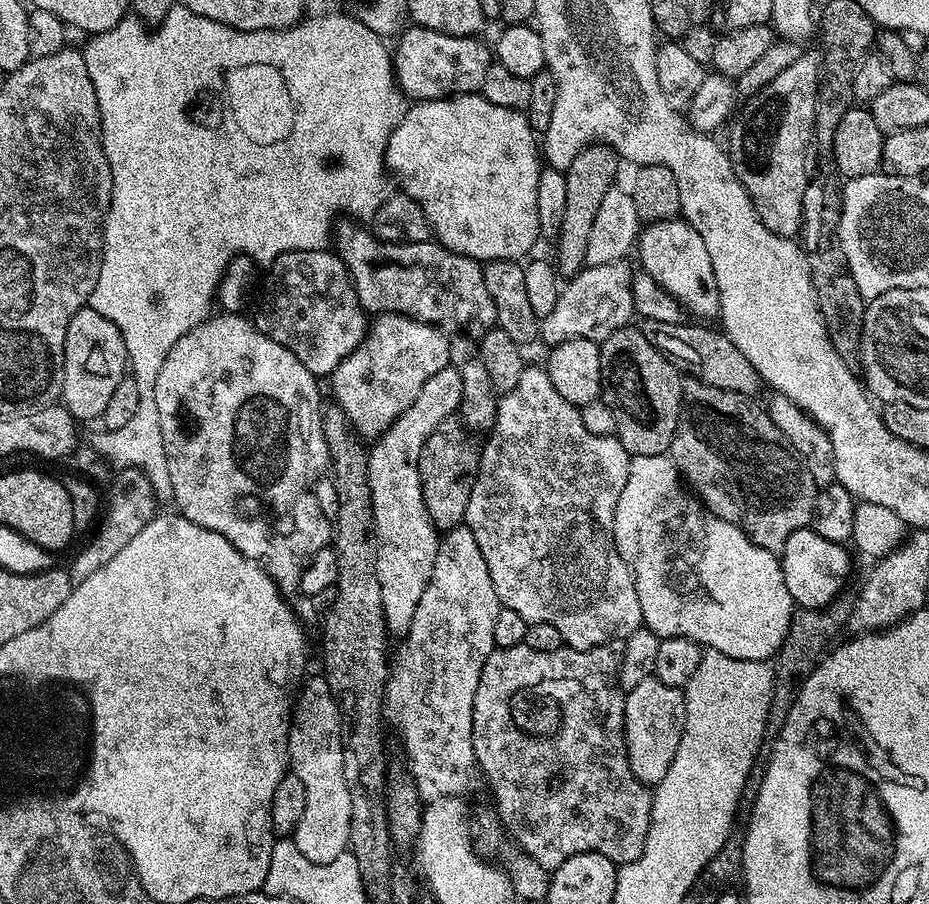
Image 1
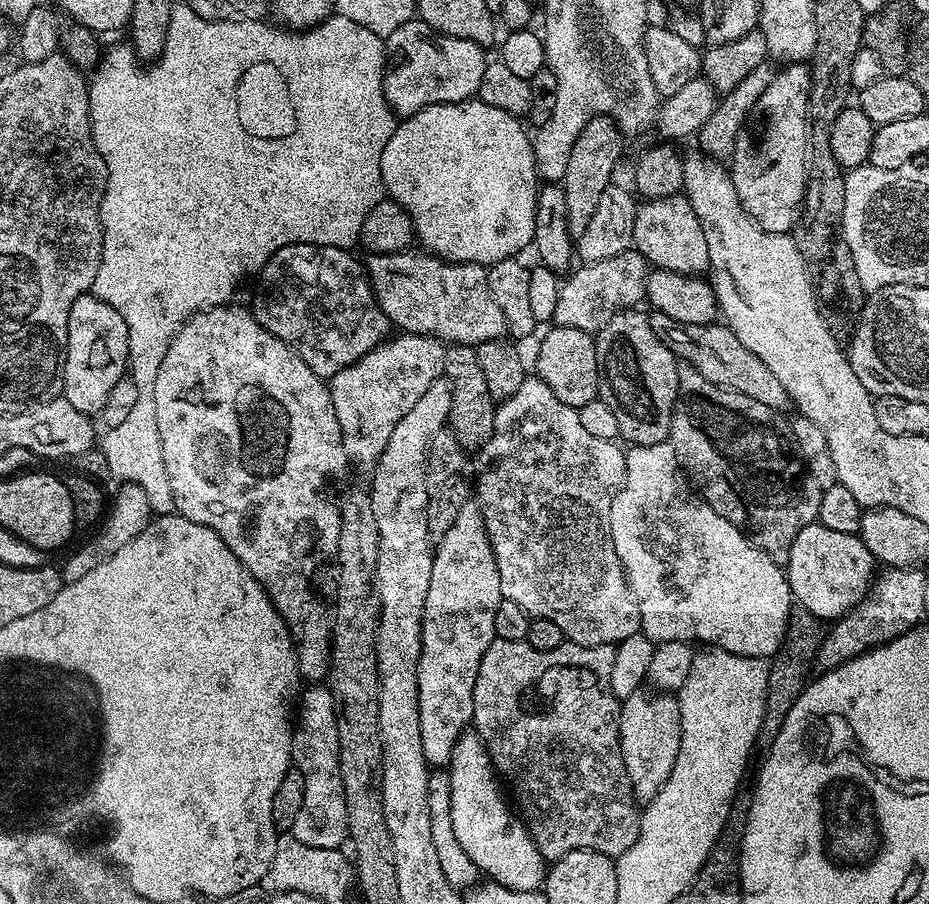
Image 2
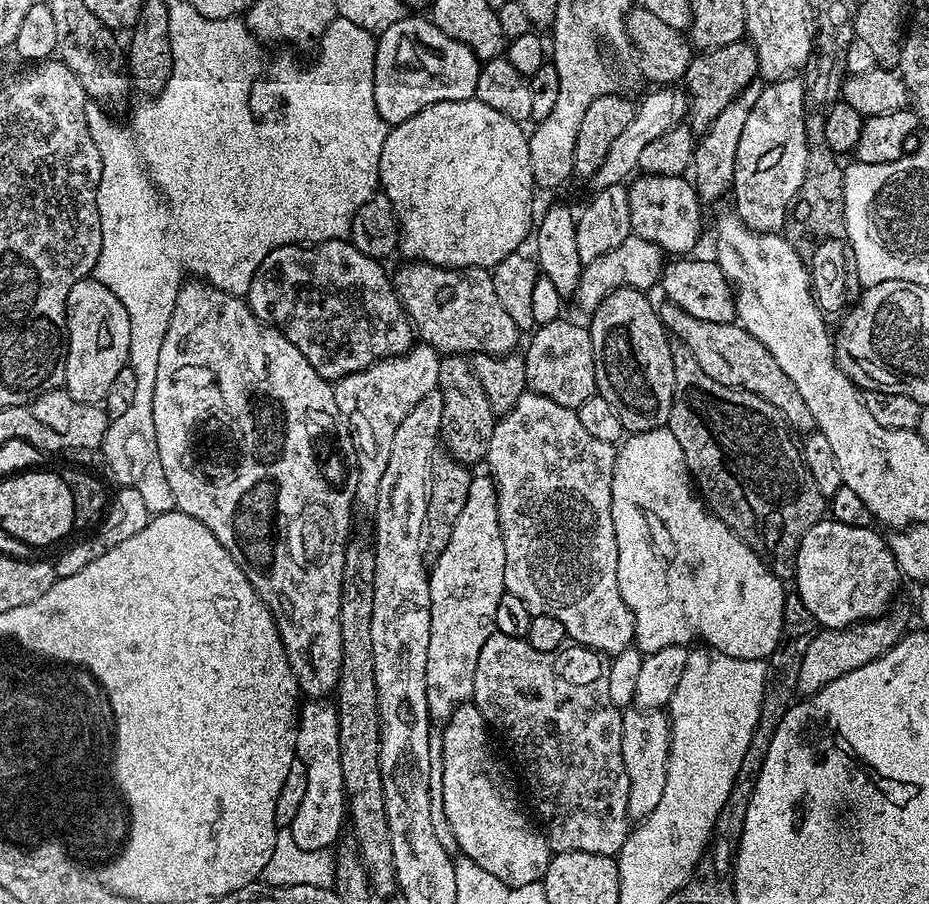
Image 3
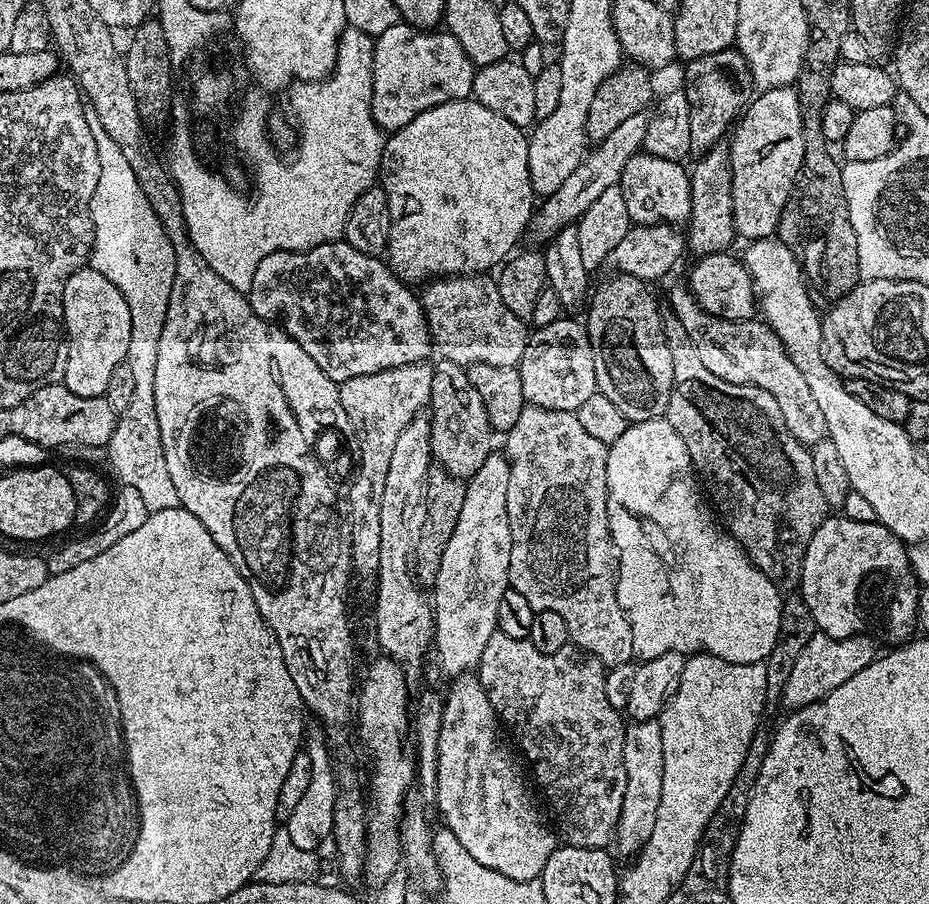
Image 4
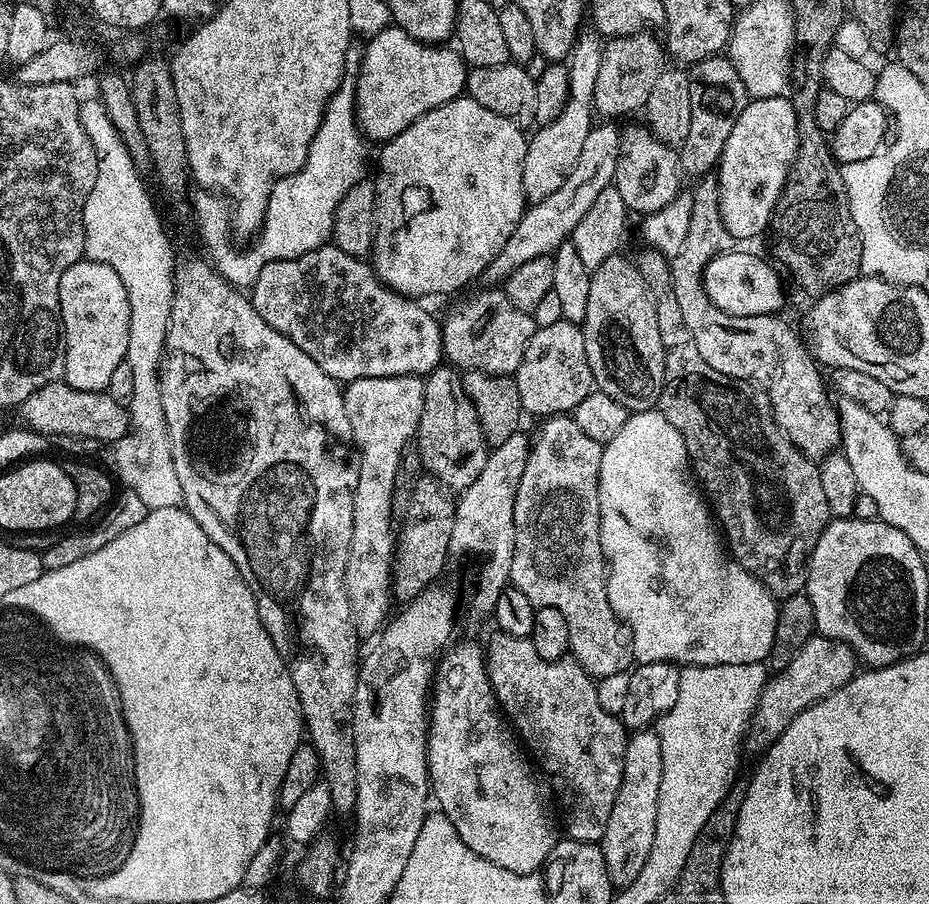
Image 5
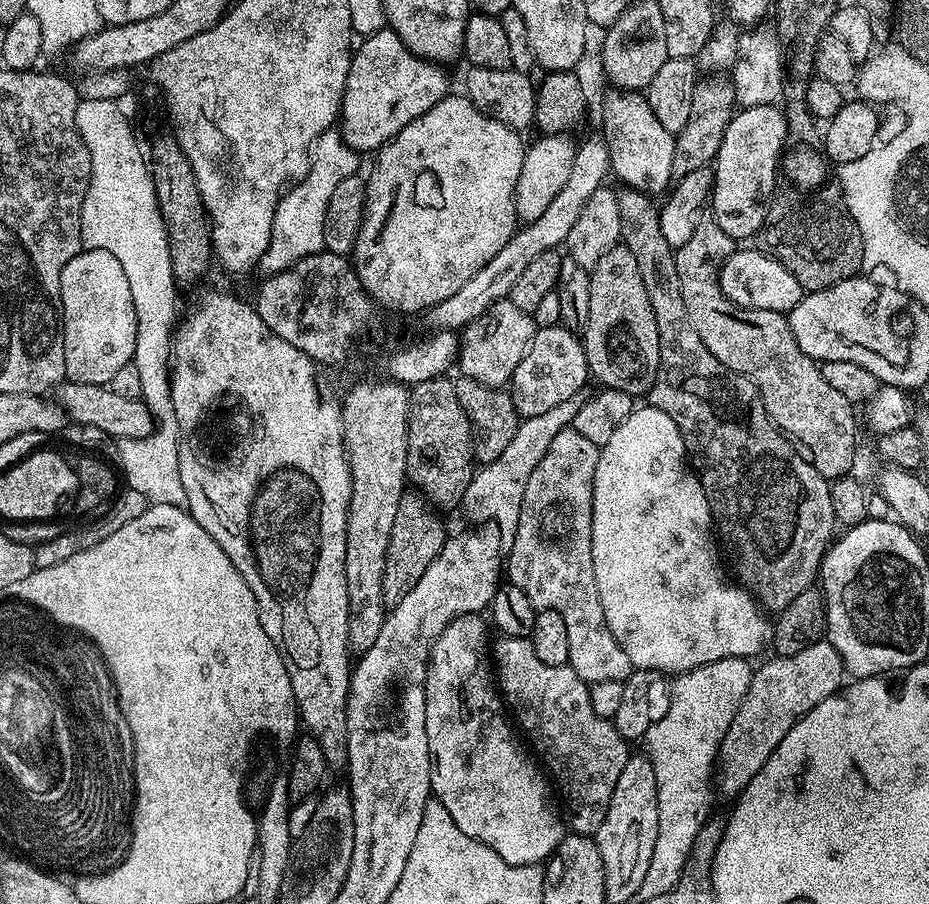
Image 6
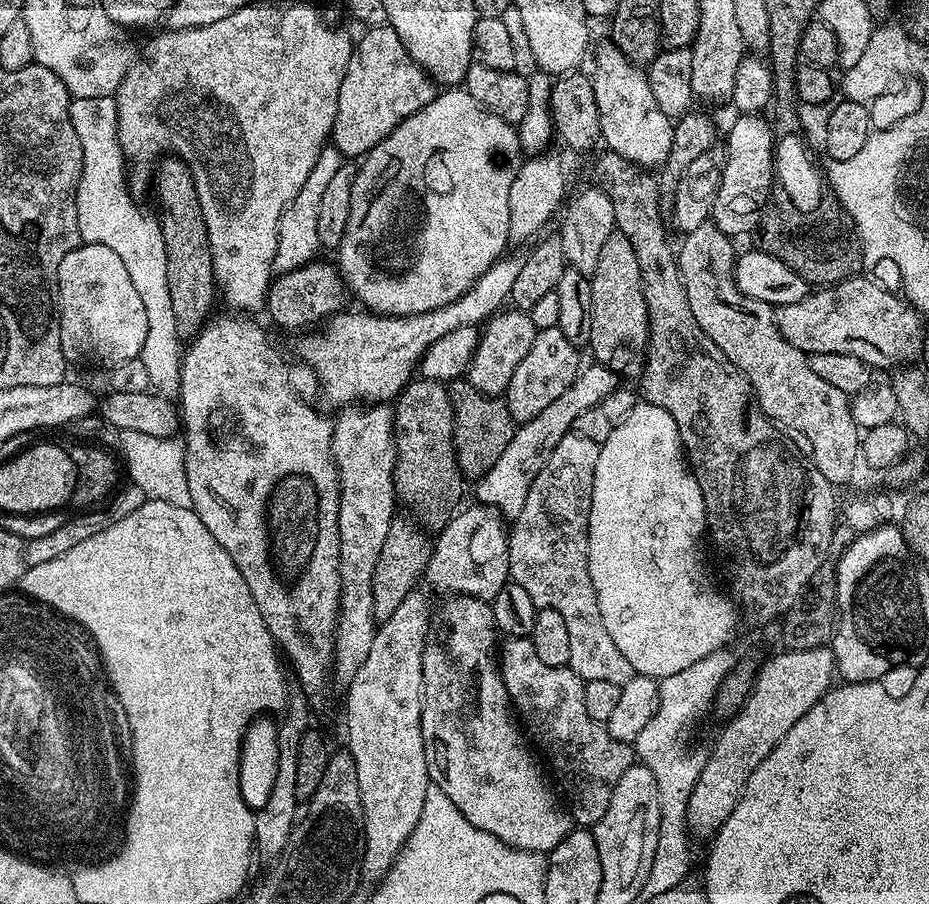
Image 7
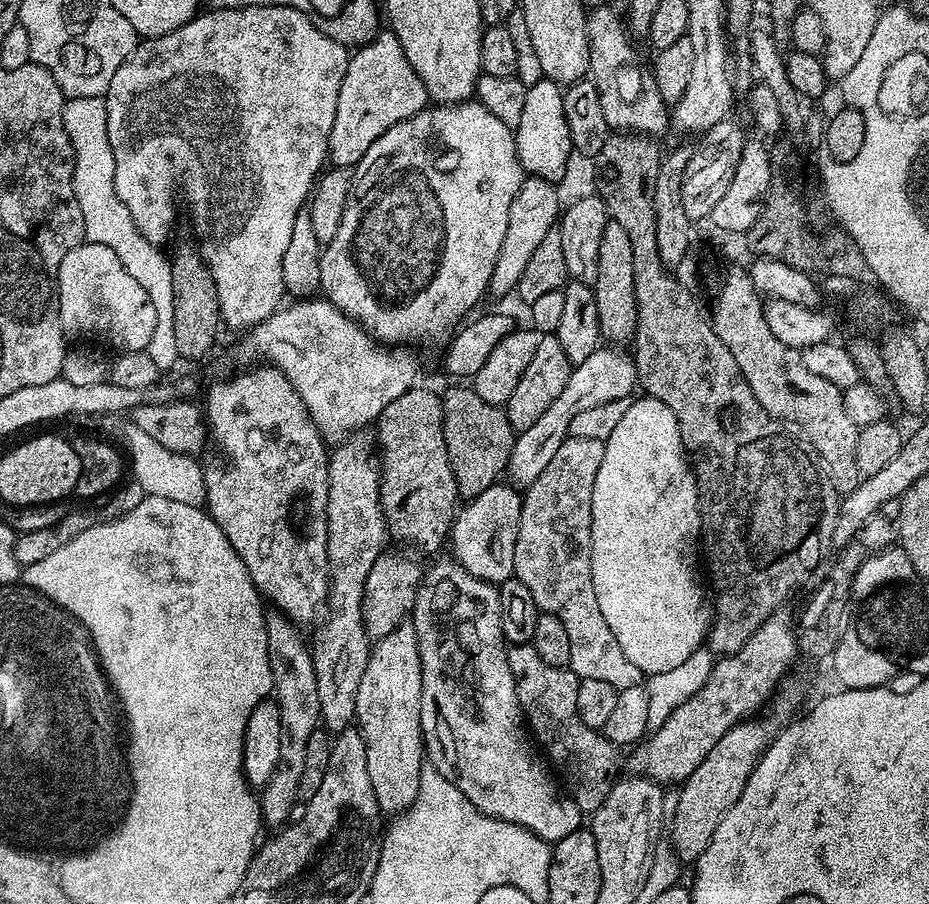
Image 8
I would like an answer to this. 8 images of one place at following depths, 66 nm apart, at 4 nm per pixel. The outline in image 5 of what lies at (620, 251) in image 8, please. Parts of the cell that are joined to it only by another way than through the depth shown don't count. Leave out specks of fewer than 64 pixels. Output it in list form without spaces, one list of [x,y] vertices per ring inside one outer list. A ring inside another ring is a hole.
[[[621,253],[606,258],[591,273],[589,303],[582,327],[595,387],[610,394],[614,402],[622,402],[629,414],[653,411],[659,405],[664,385],[664,343],[652,291],[635,263]]]

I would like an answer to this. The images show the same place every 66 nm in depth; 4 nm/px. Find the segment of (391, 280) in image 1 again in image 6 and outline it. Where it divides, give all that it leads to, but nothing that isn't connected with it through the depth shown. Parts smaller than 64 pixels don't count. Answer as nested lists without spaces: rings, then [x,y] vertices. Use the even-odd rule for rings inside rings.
[[[510,299],[494,302],[481,316],[464,325],[459,333],[460,355],[458,357],[458,368],[461,368],[459,371],[463,375],[474,378],[491,388],[504,388],[511,381],[514,370],[518,370],[518,362],[522,362],[522,358],[526,358],[526,350],[534,338],[536,329],[531,312],[518,310],[518,306],[514,306],[514,302]]]

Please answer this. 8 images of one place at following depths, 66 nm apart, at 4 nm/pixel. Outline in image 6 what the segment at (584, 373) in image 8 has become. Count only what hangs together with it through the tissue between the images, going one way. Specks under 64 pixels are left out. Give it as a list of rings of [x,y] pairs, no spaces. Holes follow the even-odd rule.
[[[575,396],[554,406],[554,410],[546,410],[546,414],[521,419],[518,430],[514,438],[510,438],[506,450],[502,450],[502,454],[498,454],[494,462],[477,467],[473,471],[470,486],[466,486],[462,512],[465,512],[470,519],[476,520],[472,522],[493,520],[496,523],[495,531],[498,533],[501,545],[511,546],[514,542],[522,498],[526,494],[526,482],[530,482],[530,474],[534,474],[534,466],[538,466],[538,462],[542,460],[542,454],[546,454],[546,450],[550,448],[550,442],[563,428],[571,425],[581,403],[581,397]]]

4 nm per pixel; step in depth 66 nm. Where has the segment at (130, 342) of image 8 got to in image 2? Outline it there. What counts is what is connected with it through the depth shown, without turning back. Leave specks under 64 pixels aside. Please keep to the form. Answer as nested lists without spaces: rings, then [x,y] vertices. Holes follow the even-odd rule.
[[[94,294],[79,296],[70,310],[68,319],[68,349],[64,359],[64,390],[62,399],[70,402],[74,410],[82,410],[89,414],[99,414],[102,406],[106,406],[106,398],[110,398],[110,389],[118,378],[126,375],[128,368],[128,345],[122,318],[113,313],[112,307],[102,302]]]

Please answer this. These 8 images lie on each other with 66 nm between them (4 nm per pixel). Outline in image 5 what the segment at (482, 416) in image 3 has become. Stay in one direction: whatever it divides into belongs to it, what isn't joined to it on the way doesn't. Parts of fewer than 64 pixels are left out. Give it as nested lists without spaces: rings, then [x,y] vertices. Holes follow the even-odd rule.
[[[441,366],[423,377],[422,412],[416,427],[414,448],[424,463],[423,471],[433,476],[445,489],[459,494],[486,466],[490,445],[484,439],[474,402],[462,386],[462,375],[455,367]]]

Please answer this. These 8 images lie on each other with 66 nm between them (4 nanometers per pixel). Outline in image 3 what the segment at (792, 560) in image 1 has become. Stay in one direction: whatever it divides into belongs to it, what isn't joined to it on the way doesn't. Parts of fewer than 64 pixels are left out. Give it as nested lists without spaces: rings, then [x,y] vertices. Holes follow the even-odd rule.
[[[821,518],[806,530],[796,555],[794,592],[821,629],[848,628],[889,611],[902,577],[887,539],[876,531],[875,527],[846,526],[831,518]]]

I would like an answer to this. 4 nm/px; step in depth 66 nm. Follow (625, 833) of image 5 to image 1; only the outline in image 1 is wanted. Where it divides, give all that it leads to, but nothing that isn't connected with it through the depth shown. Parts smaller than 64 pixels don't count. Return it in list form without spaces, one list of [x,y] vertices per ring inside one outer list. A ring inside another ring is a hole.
[[[654,674],[646,682],[627,689],[624,700],[624,738],[630,770],[638,782],[655,786],[666,778],[666,770],[670,770],[670,762],[678,754],[678,742],[682,742],[686,722],[684,693],[674,686],[666,686]]]

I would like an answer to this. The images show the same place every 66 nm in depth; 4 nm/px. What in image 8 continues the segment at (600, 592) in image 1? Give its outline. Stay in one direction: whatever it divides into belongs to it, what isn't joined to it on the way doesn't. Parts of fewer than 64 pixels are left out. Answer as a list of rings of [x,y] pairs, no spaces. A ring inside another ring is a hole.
[[[569,436],[568,439],[562,442],[562,446],[558,446],[558,454],[554,454],[554,459],[546,465],[546,470],[542,470],[542,474],[538,474],[538,478],[534,478],[534,482],[527,485],[520,505],[518,542],[514,546],[514,576],[515,579],[522,582],[522,586],[526,586],[526,590],[530,590],[530,594],[534,594],[534,602],[540,607],[541,613],[558,618],[558,622],[562,622],[563,628],[566,629],[566,635],[570,637],[570,662],[568,667],[572,669],[573,674],[580,677],[581,680],[595,678],[602,682],[610,682],[610,686],[614,686],[619,690],[640,684],[642,673],[638,670],[638,666],[634,666],[634,662],[630,662],[630,658],[626,658],[626,654],[622,654],[622,646],[618,646],[614,634],[610,634],[610,626],[606,626],[606,618],[602,618],[602,610],[598,610],[598,598],[594,598],[594,582],[592,581],[592,499],[594,498],[594,478],[598,478],[598,466],[602,466],[603,457],[604,441]]]

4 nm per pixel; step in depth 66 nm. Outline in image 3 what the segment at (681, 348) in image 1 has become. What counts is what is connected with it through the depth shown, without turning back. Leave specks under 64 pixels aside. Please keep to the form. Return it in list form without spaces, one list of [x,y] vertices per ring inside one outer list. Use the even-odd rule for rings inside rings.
[[[667,302],[661,303],[658,311],[665,328],[692,351],[698,366],[702,366],[702,370],[706,370],[714,382],[722,382],[722,386],[731,388],[745,388],[748,392],[758,394],[770,402],[770,406],[777,408],[797,433],[807,434],[816,428],[810,406],[802,402],[802,394],[794,390],[794,382],[782,374],[782,366],[774,362],[774,354],[770,354],[770,350],[766,350],[766,346],[762,346],[762,342],[758,342],[758,338],[751,336],[739,323],[702,322],[698,318],[690,318],[686,310]]]

